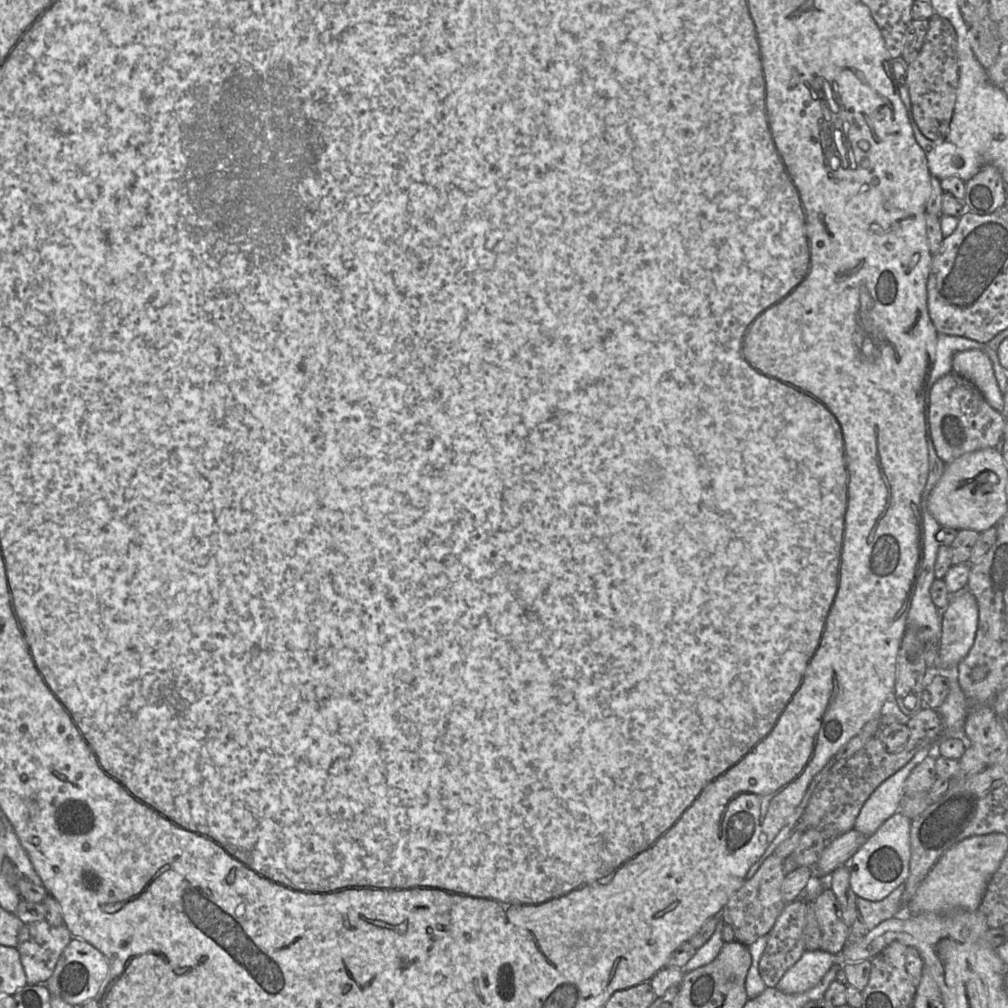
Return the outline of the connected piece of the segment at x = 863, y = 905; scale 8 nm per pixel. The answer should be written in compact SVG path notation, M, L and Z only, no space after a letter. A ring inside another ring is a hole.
M905 883L900 884L887 897L880 901L869 901L856 898L858 913L862 916L866 928L870 931L883 921L889 920L899 914L901 910L901 897L905 890Z

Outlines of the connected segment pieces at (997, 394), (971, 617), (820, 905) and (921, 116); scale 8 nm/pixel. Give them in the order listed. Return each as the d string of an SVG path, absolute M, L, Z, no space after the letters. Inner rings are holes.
M980 349L957 352L952 359L952 371L973 383L993 409L1003 411L1003 394L985 352Z
M964 589L954 595L941 612L941 636L938 643L939 668L957 668L973 646L979 609L975 596Z
M827 888L814 901L815 915L821 931L820 950L839 954L847 941L849 928L842 919L841 908L834 892Z
M934 14L929 19L927 34L918 56L907 66L906 78L914 121L929 140L945 141L955 108L958 83L956 31L949 20Z

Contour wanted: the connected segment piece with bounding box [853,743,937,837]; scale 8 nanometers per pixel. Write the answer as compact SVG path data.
M937 743L919 750L905 766L888 777L872 792L863 804L853 829L870 837L899 810L907 777L911 770L925 757L936 753L936 745Z

